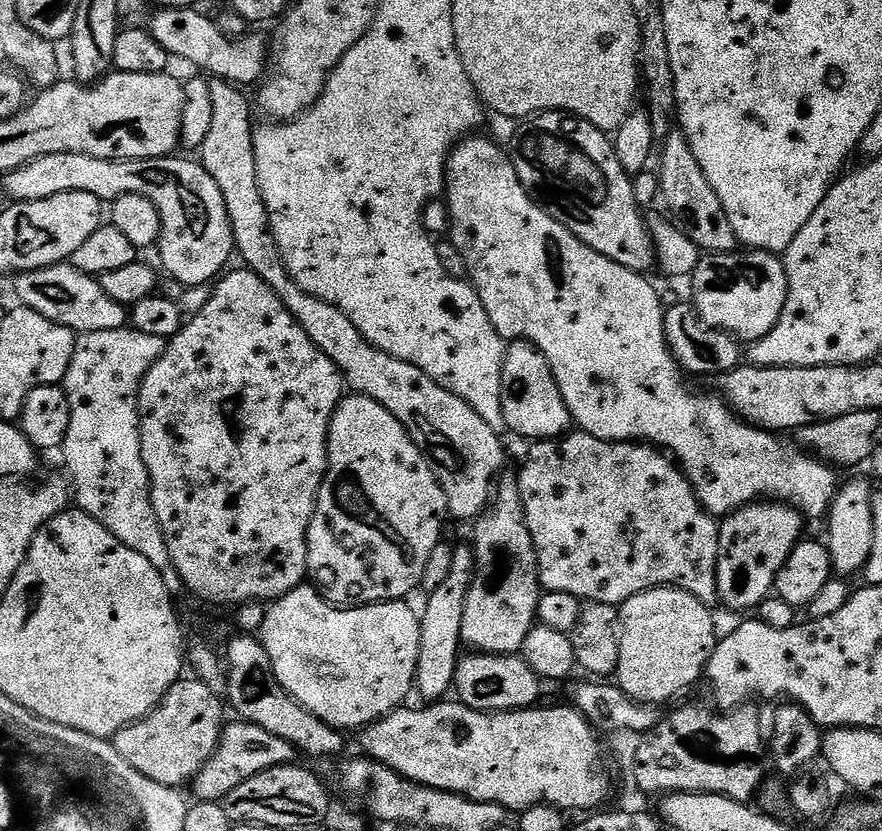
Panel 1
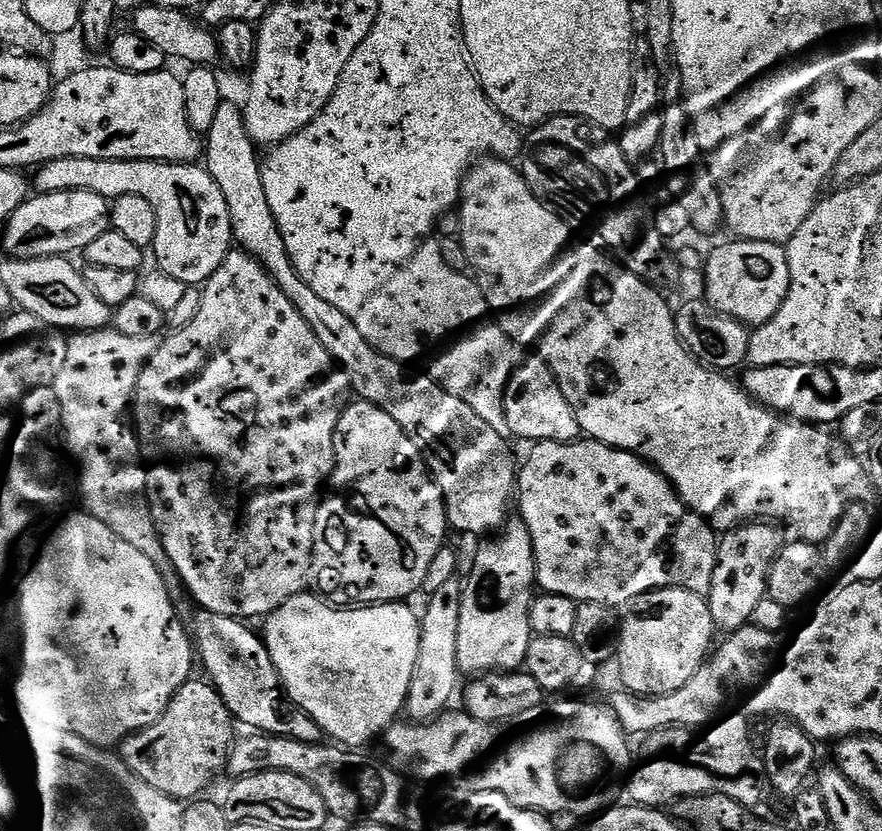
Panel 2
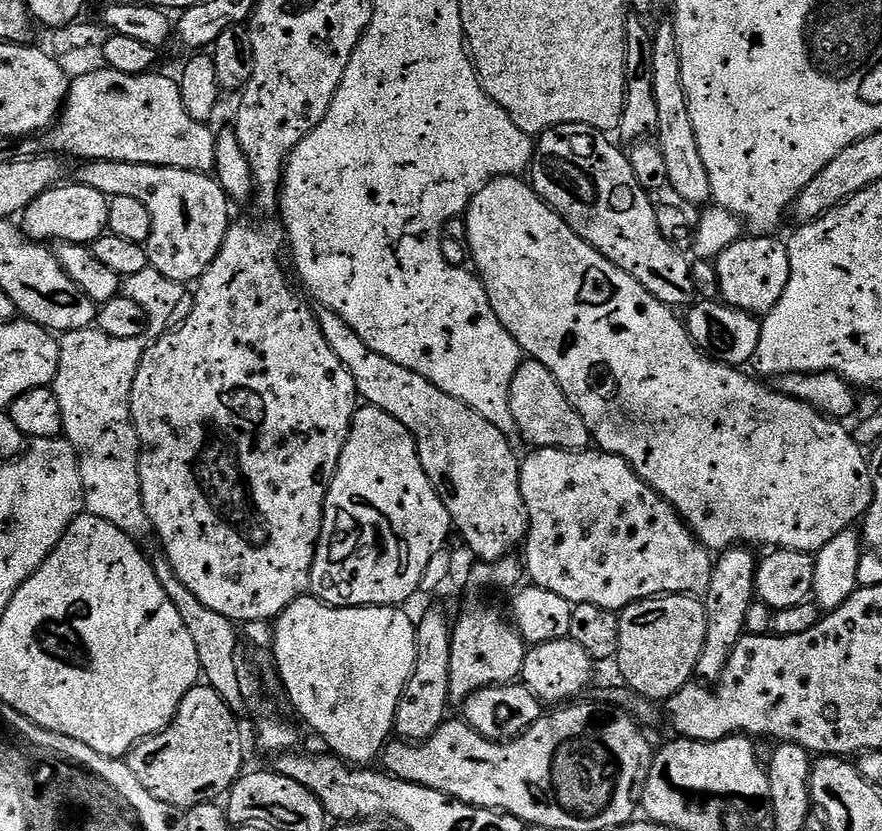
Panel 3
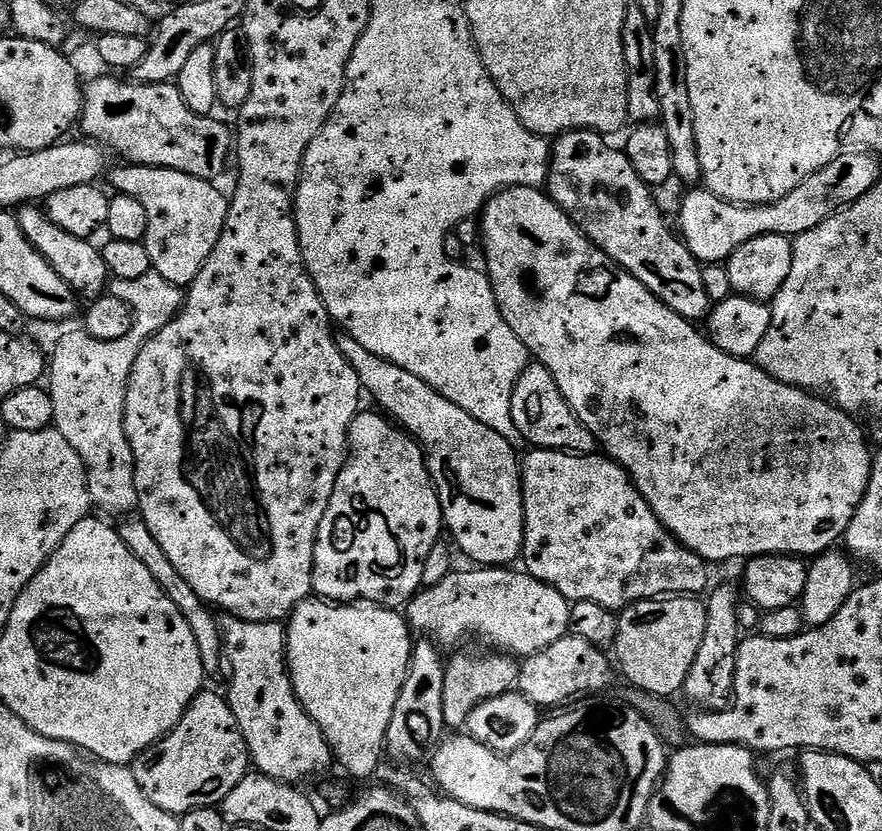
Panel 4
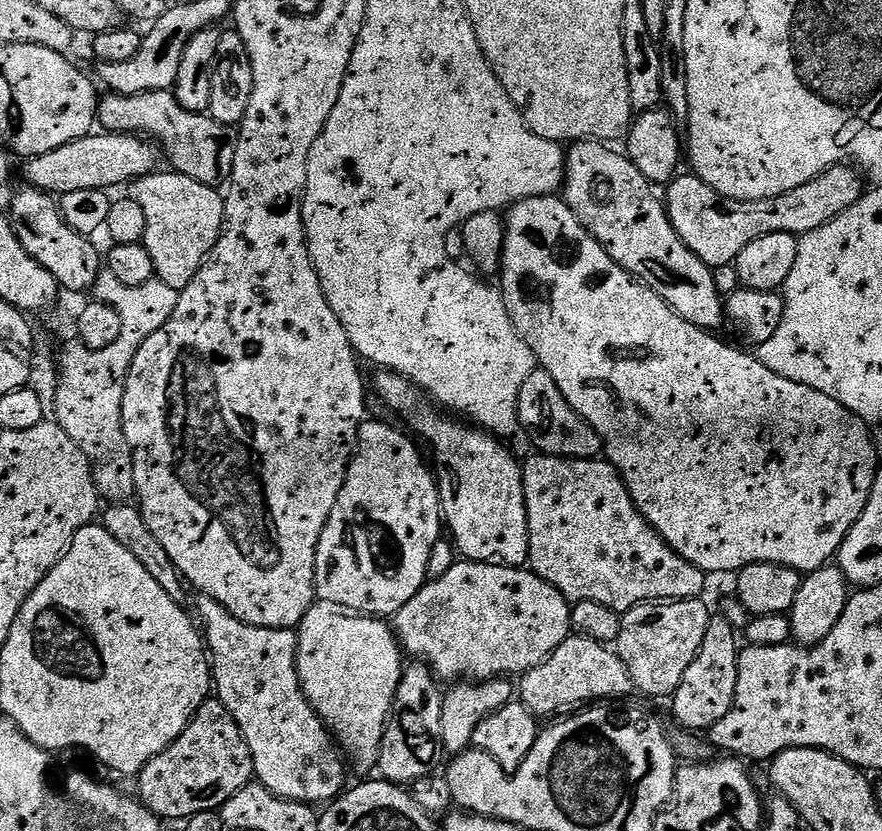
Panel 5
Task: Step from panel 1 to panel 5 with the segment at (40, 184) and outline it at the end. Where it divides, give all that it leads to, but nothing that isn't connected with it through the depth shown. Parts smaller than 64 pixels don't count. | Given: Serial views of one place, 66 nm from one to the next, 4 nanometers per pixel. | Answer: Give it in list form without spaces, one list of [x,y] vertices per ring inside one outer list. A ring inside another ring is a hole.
[[[157,170],[149,176],[131,181],[130,198],[142,206],[146,214],[146,234],[143,238],[144,249],[150,254],[150,262],[154,262],[155,279],[166,282],[166,286],[185,288],[194,282],[194,274],[202,266],[202,262],[210,254],[210,250],[218,242],[220,231],[224,225],[224,196],[213,185],[194,182],[194,178],[182,175],[175,170]]]

